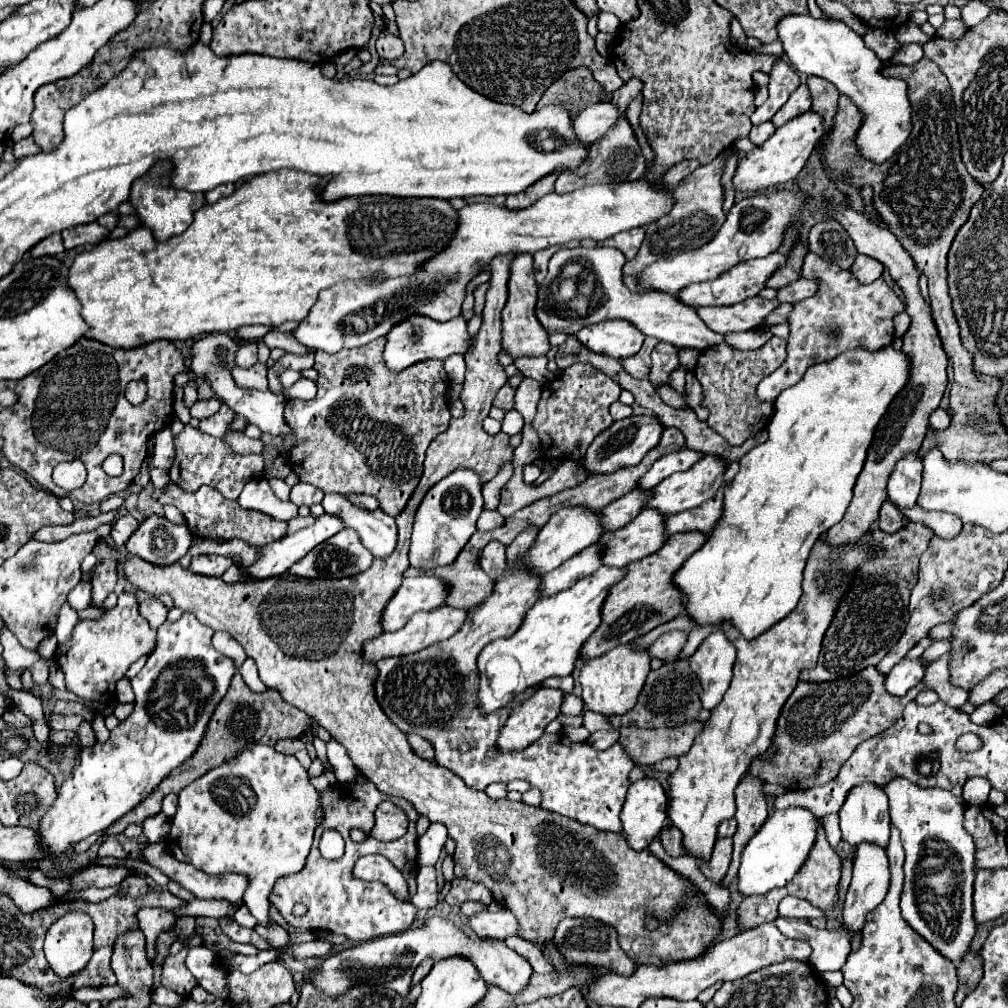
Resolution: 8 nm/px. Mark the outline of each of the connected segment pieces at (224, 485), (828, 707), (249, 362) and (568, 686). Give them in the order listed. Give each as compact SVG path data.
M187 424L185 430L175 438L175 460L169 474L173 484L181 486L185 492L195 492L201 486L211 486L217 492L221 492L225 498L237 500L239 492L249 480L261 478L265 474L265 464L263 464L263 456L235 454L231 446L227 446L225 436L213 438Z
M871 666L853 678L823 684L799 682L777 720L773 740L777 754L769 760L755 758L749 772L759 774L771 784L781 784L787 790L813 788L831 782L863 740L891 728L891 724L899 720L903 708L915 700L919 692L927 690L927 686L919 682L907 696L887 696L887 692L883 692L883 680L885 676Z
M243 342L237 356L235 356L237 366L241 368L249 368L257 362L257 344L255 342Z
M567 676L567 678L551 678L551 680L545 680L543 686L549 686L549 688L557 688L565 694L569 694L573 690L573 678Z

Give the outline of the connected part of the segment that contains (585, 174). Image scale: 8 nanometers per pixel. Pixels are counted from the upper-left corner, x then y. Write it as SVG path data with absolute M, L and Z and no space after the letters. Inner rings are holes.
M629 80L623 88L619 88L613 94L613 104L619 108L619 120L617 124L605 134L601 136L597 142L593 142L589 146L589 154L585 158L585 162L573 170L563 170L555 182L555 192L557 194L567 194L573 192L575 188L587 186L587 184L619 184L619 182L635 182L639 178L643 178L643 174L647 172L645 166L645 156L641 152L641 146L637 142L637 136L625 116L625 110L629 106L629 102L641 92L641 86L637 80Z

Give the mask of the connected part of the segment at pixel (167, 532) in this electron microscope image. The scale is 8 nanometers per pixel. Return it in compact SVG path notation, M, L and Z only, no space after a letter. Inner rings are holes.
M149 516L135 536L127 540L129 554L155 566L169 566L179 562L191 546L193 534L185 524L175 524L163 516Z

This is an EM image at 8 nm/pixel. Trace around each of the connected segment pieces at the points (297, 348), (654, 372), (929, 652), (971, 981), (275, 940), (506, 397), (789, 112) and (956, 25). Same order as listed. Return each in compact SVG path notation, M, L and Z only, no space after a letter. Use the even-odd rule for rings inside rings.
M279 330L269 332L263 340L265 340L265 344L267 344L269 348L281 348L281 350L291 352L291 354L305 354L305 352L307 352L307 348L305 348L303 344L299 344L293 336L283 334L283 332L279 332Z
M659 342L653 348L651 358L653 358L653 366L651 366L651 372L649 372L651 384L655 388L659 388L663 384L669 384L671 372L681 366L679 356L677 356L677 348L671 346L671 344L667 344L667 342Z
M941 640L941 642L933 642L925 652L923 652L923 664L927 666L927 664L931 664L931 662L935 662L937 658L941 658L945 652L947 652L947 648L949 648L949 640Z
M979 952L969 954L961 960L961 964L957 966L957 978L959 978L959 990L957 990L957 1006L961 1006L961 1002L965 1000L965 996L977 988L979 980L983 974L983 964L981 964L981 956Z
M271 924L271 934L267 934L267 932L269 932L267 928L259 928L259 926L256 926L255 930L259 932L267 942L271 942L273 946L289 946L289 944L291 944L289 934L287 934L281 926L277 926L277 924Z
M509 384L501 386L492 405L504 410L505 412L512 410L515 406L515 388L509 386Z
M803 84L789 96L789 100L779 108L779 112L771 118L771 122L779 128L785 122L789 122L791 118L809 112L809 108L811 108L811 94L807 92L807 86Z
M945 20L943 26L937 28L935 36L955 42L955 40L961 40L965 36L965 32L967 32L967 26L963 24L963 20Z

